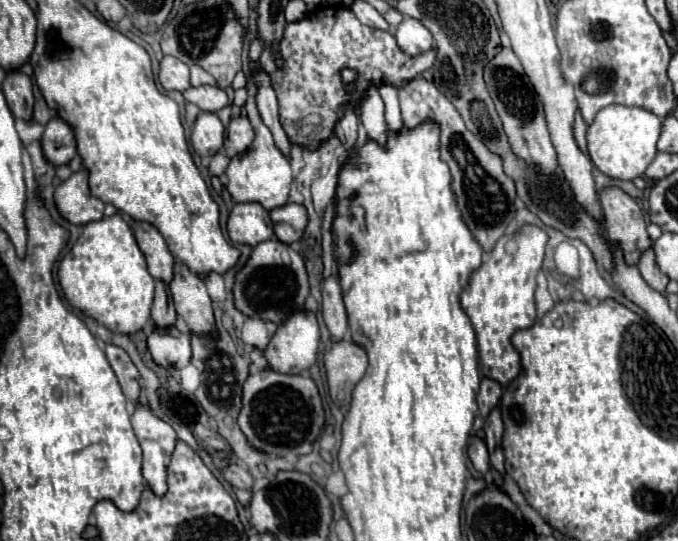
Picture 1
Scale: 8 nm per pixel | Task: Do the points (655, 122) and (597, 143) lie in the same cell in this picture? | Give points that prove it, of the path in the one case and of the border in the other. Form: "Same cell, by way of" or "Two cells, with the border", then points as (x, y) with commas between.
Same cell, by way of (622, 127), (611, 136), (597, 142)

